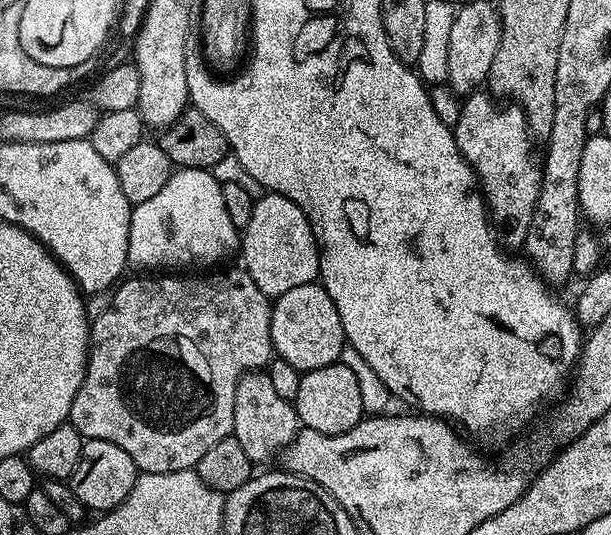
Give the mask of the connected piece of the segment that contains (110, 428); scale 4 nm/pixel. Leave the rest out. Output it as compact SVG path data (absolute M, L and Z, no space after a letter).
M220 270L204 272L201 278L188 278L192 276L140 276L144 278L132 278L121 281L115 287L116 295L112 303L93 317L90 322L90 341L88 343L88 366L84 369L84 379L78 388L78 392L72 401L72 407L68 417L74 428L78 428L80 435L94 440L106 440L110 444L118 444L130 460L134 460L137 471L145 474L154 472L178 472L179 470L193 469L202 456L218 440L229 437L234 424L234 392L238 392L240 377L249 372L260 372L267 367L274 357L272 341L270 340L270 316L272 315L272 302L250 280L247 270Z

